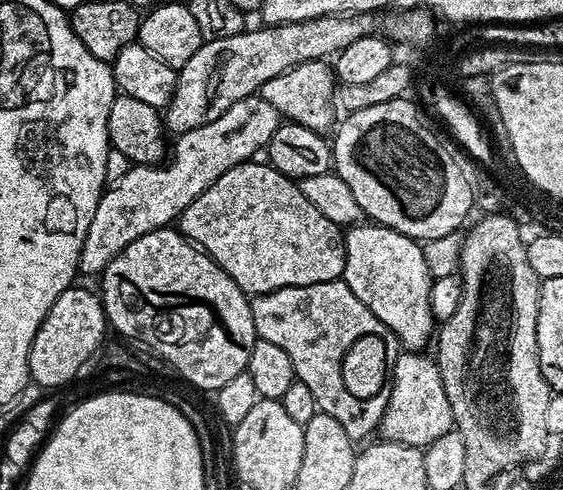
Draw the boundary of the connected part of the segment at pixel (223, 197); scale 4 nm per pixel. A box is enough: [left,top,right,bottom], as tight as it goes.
[176,159,346,295]

